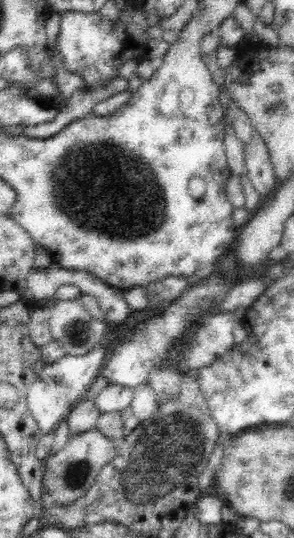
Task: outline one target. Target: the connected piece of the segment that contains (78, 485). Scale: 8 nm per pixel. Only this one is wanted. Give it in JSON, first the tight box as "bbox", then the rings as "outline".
{"bbox":[43,428,118,505],"outline":[[[96,428],[69,437],[61,450],[45,458],[43,489],[54,498],[56,504],[69,505],[87,495],[89,488],[97,481],[103,466],[107,465],[117,453],[118,448],[113,446],[112,439]]]}

